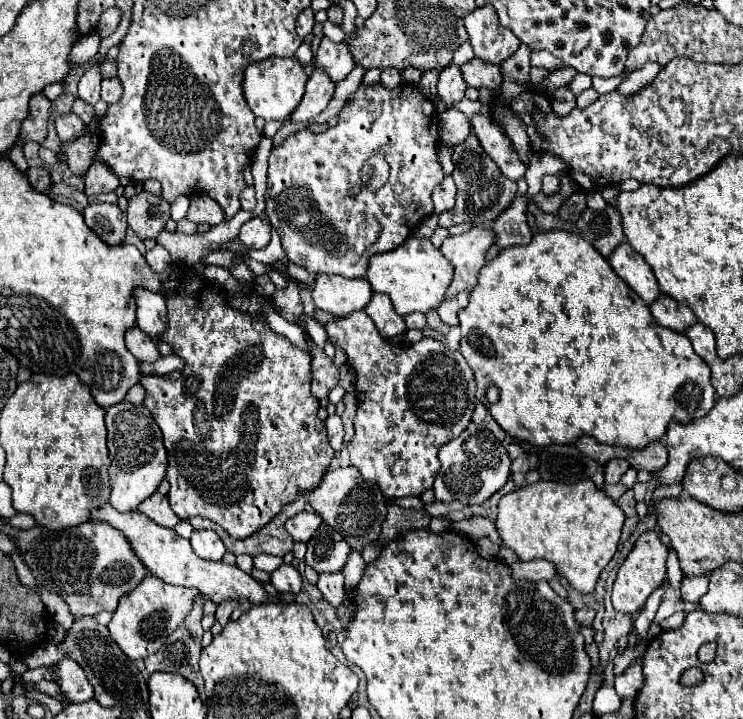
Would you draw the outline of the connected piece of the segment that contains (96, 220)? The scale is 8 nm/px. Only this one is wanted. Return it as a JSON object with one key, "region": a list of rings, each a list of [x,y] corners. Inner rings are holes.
{"region":[[[88,204],[82,214],[88,228],[94,230],[106,244],[122,244],[128,224],[126,214],[116,204]]]}

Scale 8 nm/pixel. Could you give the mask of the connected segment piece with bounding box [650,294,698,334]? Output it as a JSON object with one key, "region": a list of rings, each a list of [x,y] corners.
{"region":[[[662,294],[652,306],[652,316],[656,318],[656,322],[664,328],[670,328],[674,332],[686,332],[686,328],[690,328],[692,324],[696,324],[696,316],[694,312],[686,306],[686,304],[680,304],[672,298],[668,298],[666,294]]]}

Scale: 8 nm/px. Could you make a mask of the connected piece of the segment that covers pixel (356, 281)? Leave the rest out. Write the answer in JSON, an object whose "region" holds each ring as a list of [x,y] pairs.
{"region":[[[318,274],[312,298],[320,310],[328,310],[336,316],[348,316],[350,312],[366,308],[372,298],[372,288],[364,278]]]}

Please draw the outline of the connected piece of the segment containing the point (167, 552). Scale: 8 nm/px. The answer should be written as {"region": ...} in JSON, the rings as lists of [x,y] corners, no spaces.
{"region":[[[104,504],[104,508],[98,508],[92,512],[92,520],[104,520],[110,526],[124,532],[128,542],[132,544],[138,558],[144,562],[148,572],[152,576],[158,576],[160,580],[174,584],[174,586],[186,586],[196,588],[202,598],[212,600],[214,604],[220,604],[224,600],[248,600],[252,604],[262,604],[268,600],[268,594],[260,582],[256,582],[250,574],[242,572],[236,564],[224,564],[224,562],[208,562],[198,558],[192,552],[192,546],[186,538],[180,538],[174,530],[156,526],[156,522],[148,520],[142,512],[116,512],[110,504]]]}

